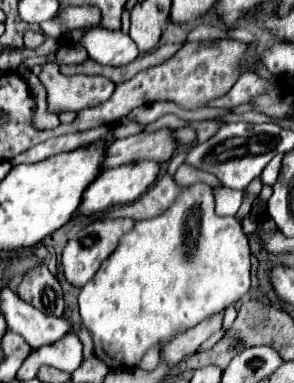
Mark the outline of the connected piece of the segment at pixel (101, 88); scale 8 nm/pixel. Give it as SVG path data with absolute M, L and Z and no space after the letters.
M57 63L41 65L39 73L41 85L47 89L49 113L81 111L87 107L97 107L113 95L115 83L107 77L67 77L59 73Z

